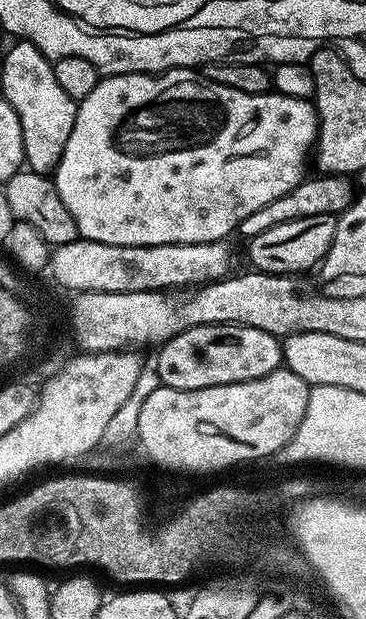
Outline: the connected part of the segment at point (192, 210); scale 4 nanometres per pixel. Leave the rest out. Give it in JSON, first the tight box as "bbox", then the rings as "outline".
{"bbox":[53,68,319,246],"outline":[[[195,68],[164,70],[158,77],[153,74],[113,74],[100,77],[97,88],[93,88],[93,92],[89,92],[89,96],[85,96],[78,103],[73,132],[69,132],[65,152],[61,152],[61,160],[55,165],[53,181],[61,196],[61,204],[69,208],[69,216],[73,216],[81,238],[118,246],[221,242],[230,239],[230,234],[234,235],[238,231],[245,216],[257,212],[257,208],[265,208],[265,204],[277,200],[277,196],[285,196],[285,192],[289,192],[298,182],[303,181],[308,173],[307,162],[309,166],[317,135],[319,117],[315,111],[315,104],[314,101],[305,98],[294,98],[274,92],[237,92],[237,88],[225,88],[225,84],[217,84],[203,77]]]}

